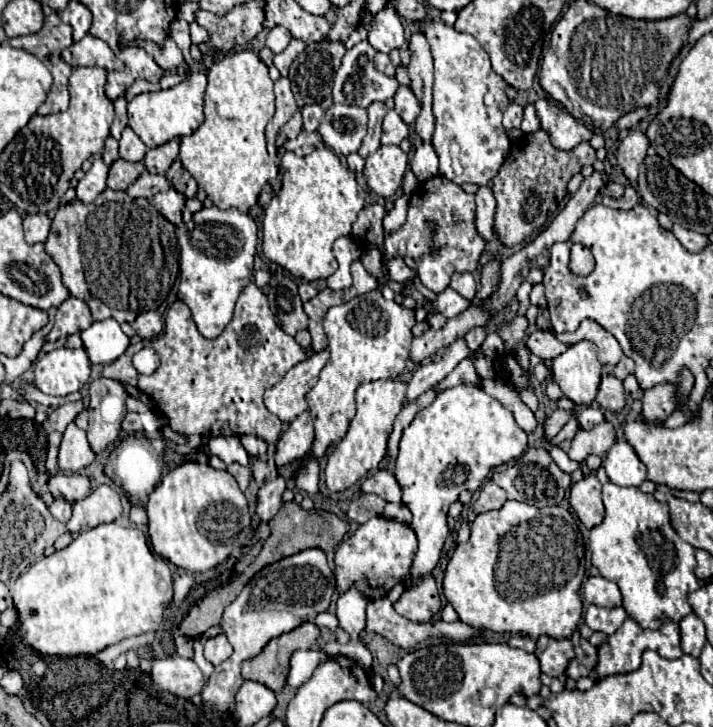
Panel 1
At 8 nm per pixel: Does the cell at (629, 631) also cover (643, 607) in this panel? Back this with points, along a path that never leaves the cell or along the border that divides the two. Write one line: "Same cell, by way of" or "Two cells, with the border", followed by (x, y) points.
Two cells, with the border (627, 617), (635, 620), (642, 628), (650, 630), (662, 628), (666, 620), (678, 623)

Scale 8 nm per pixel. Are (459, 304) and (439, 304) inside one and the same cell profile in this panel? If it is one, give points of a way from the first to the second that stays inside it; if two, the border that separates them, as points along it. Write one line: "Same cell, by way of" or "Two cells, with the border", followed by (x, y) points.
Same cell, by way of (459, 302)

